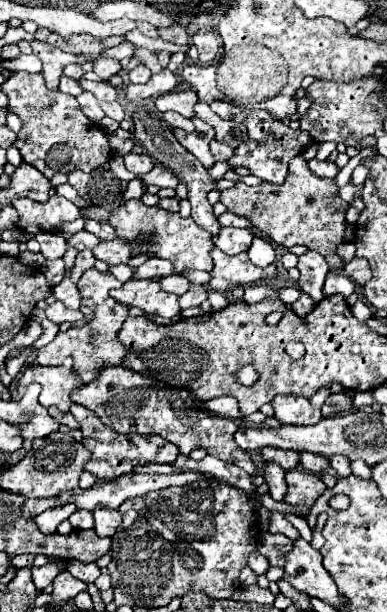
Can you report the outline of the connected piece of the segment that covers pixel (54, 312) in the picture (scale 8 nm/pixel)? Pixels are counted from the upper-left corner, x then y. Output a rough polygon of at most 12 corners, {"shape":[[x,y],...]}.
{"shape":[[52,302],[46,308],[48,320],[54,324],[84,320],[80,310],[66,308],[62,302]]}

